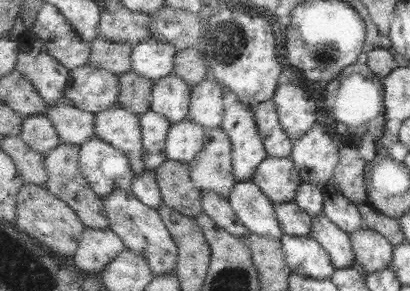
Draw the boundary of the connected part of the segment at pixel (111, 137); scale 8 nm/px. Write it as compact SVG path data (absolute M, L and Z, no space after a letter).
M119 105L96 114L96 136L127 154L136 175L143 173L147 166L142 158L144 145L140 116L140 114L127 111L126 108L121 108Z

